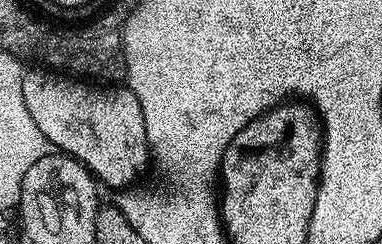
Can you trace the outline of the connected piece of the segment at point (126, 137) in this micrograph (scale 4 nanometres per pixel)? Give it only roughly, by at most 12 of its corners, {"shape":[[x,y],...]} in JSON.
{"shape":[[32,66],[22,98],[103,187],[150,165],[128,87]]}

